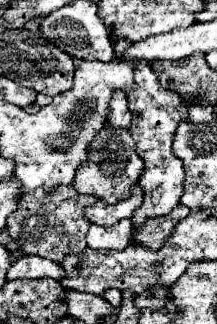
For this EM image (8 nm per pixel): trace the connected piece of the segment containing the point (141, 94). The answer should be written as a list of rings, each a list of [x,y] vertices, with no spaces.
[[[146,61],[136,65],[134,81],[136,81],[136,89],[128,93],[126,97],[128,97],[128,109],[132,113],[130,133],[136,141],[136,151],[140,159],[144,161],[144,173],[140,175],[140,181],[138,181],[144,189],[144,203],[134,211],[134,217],[132,217],[134,229],[138,229],[140,225],[144,225],[148,217],[166,215],[180,203],[182,183],[184,183],[184,165],[178,157],[172,155],[172,141],[174,141],[176,125],[188,115],[188,111],[180,95],[160,85],[156,73]]]

